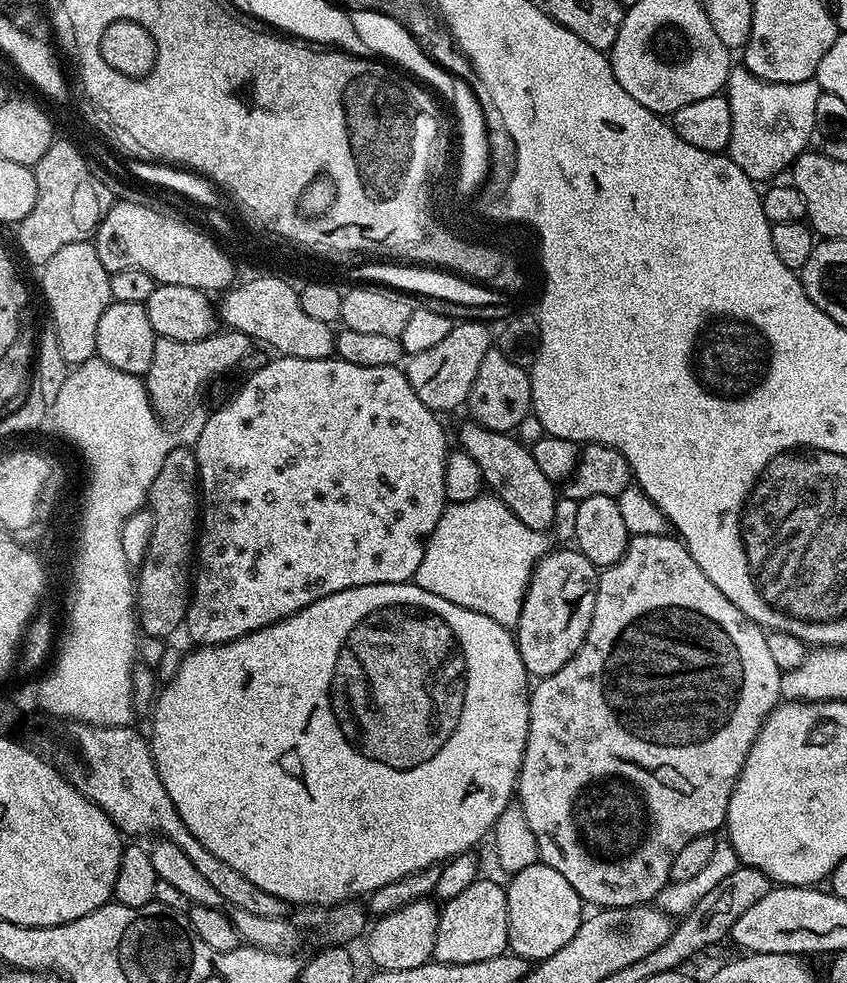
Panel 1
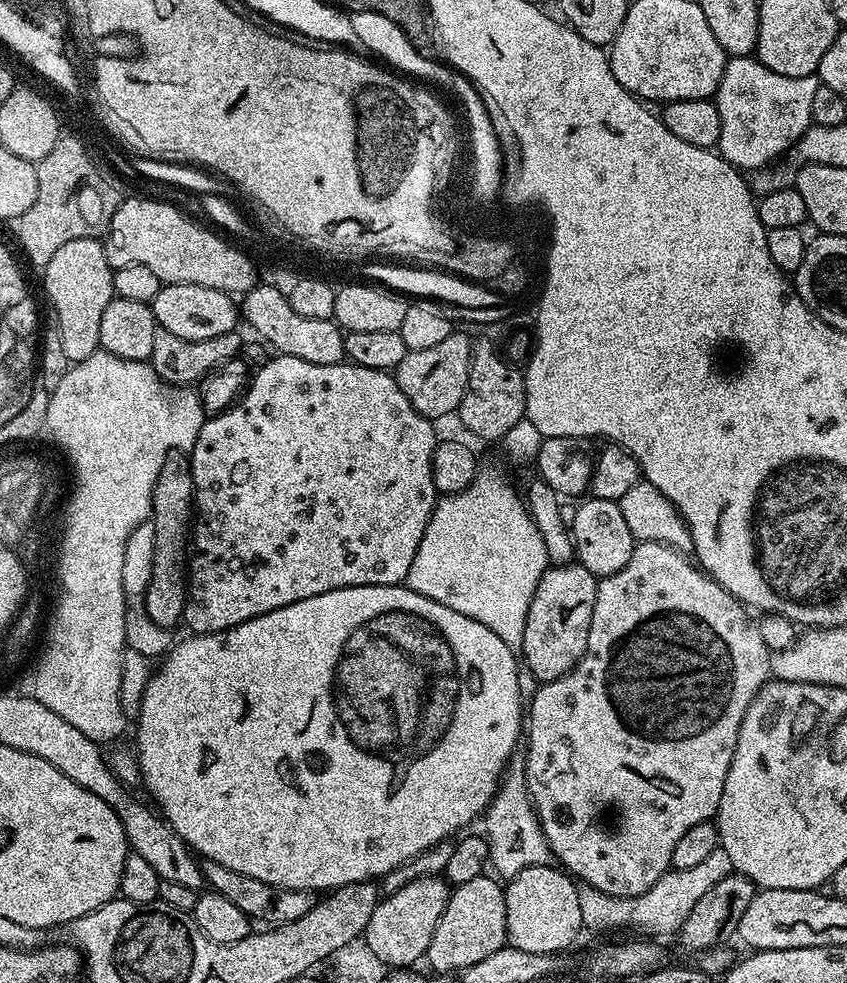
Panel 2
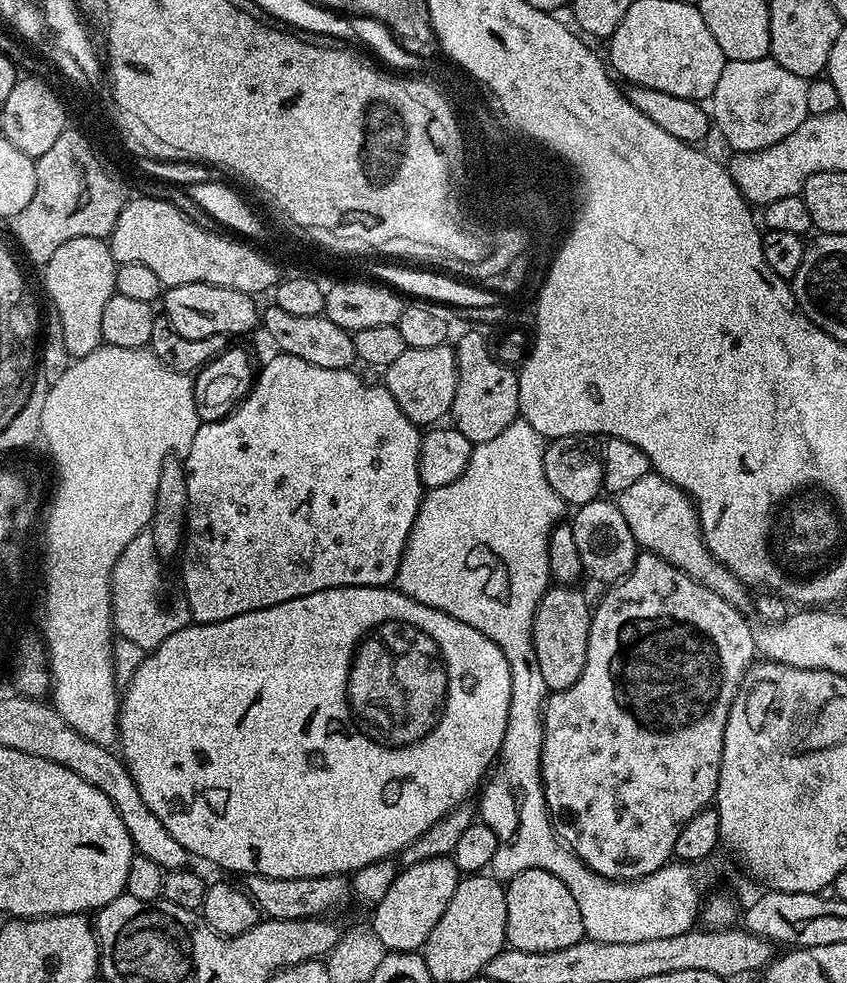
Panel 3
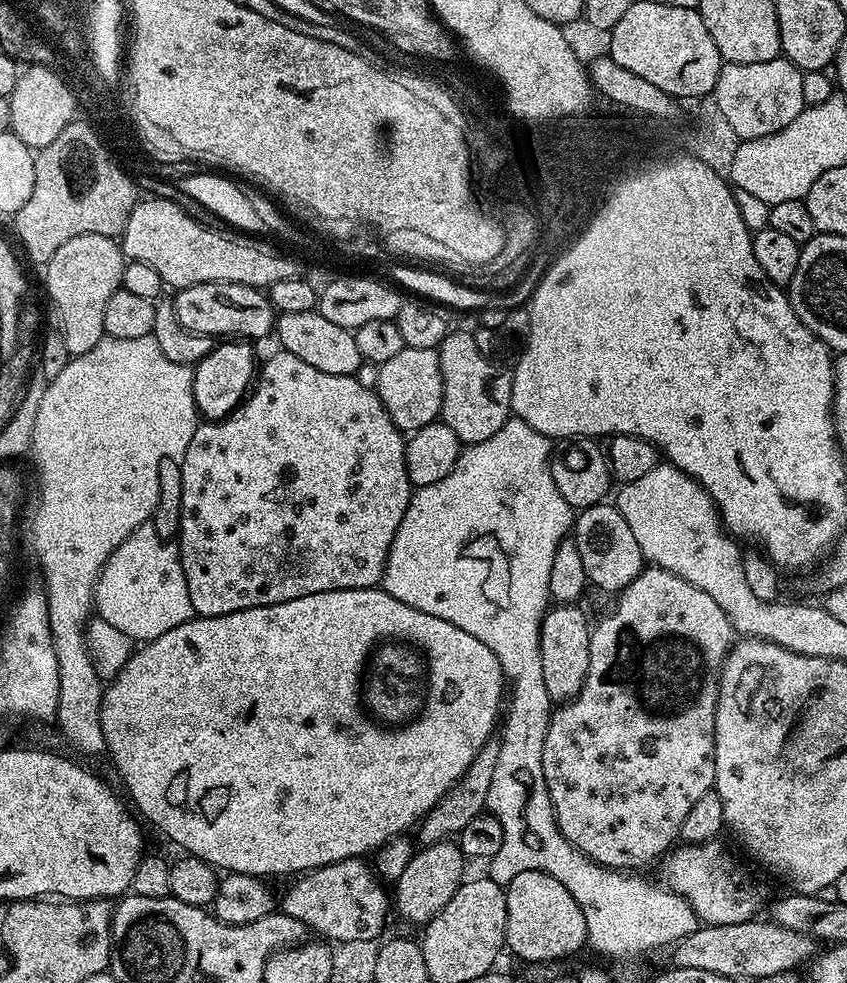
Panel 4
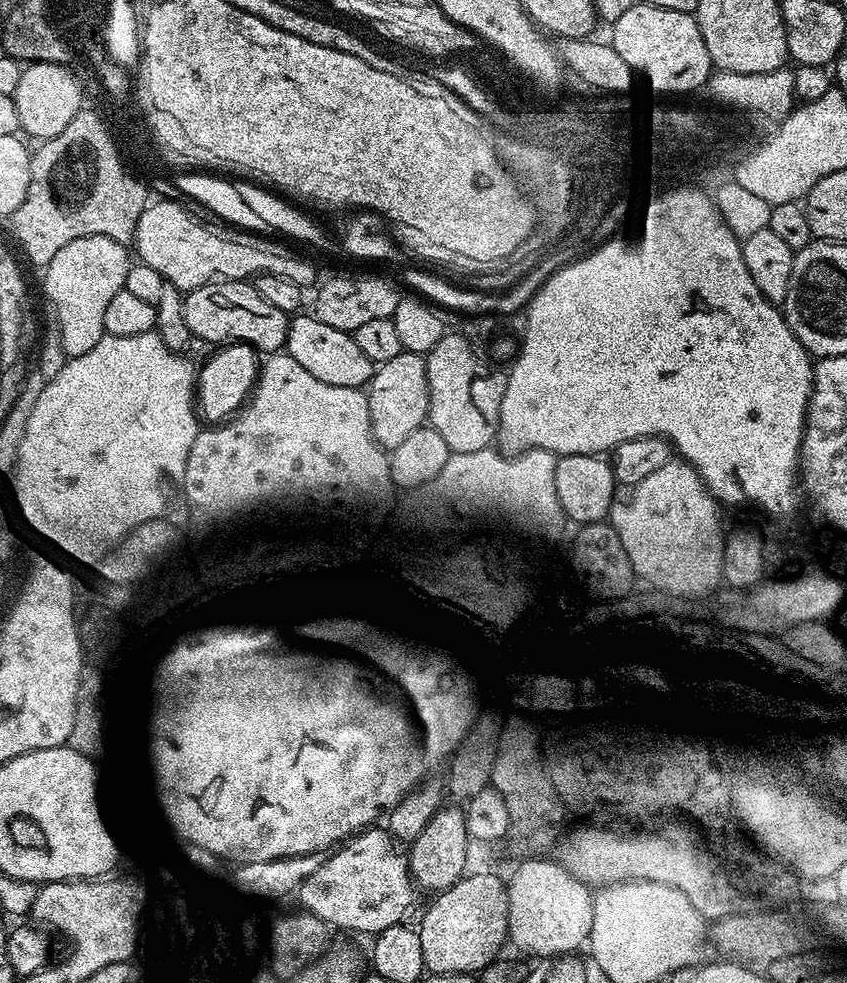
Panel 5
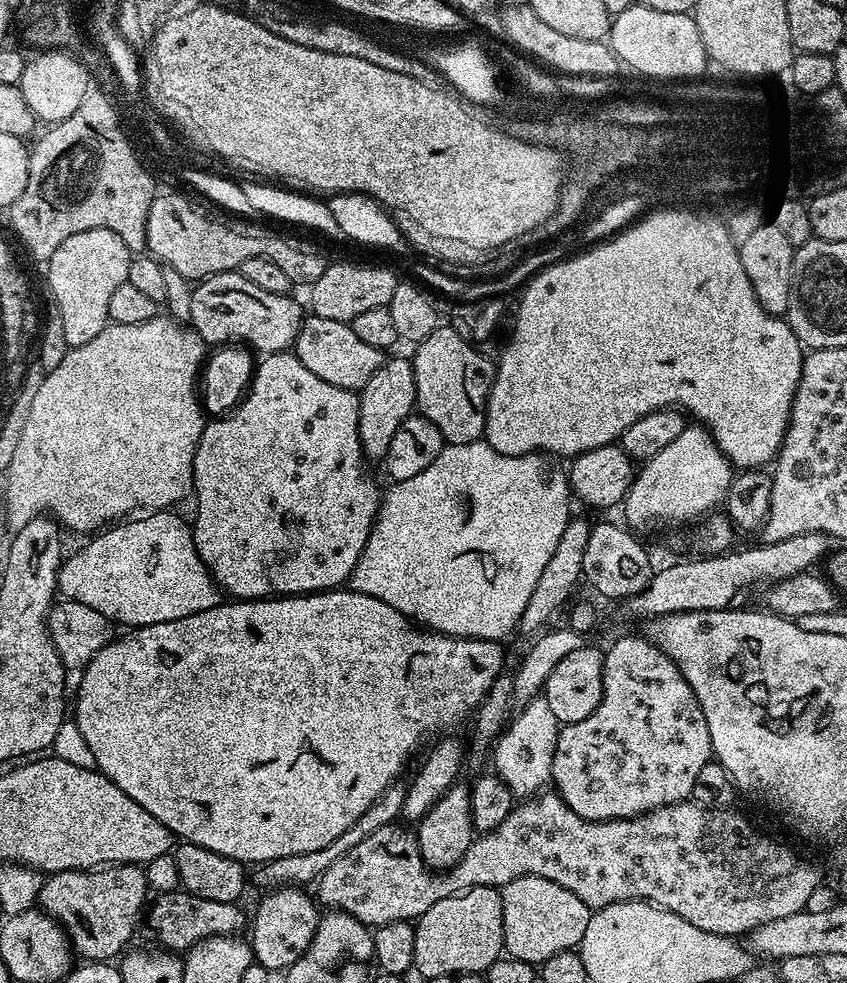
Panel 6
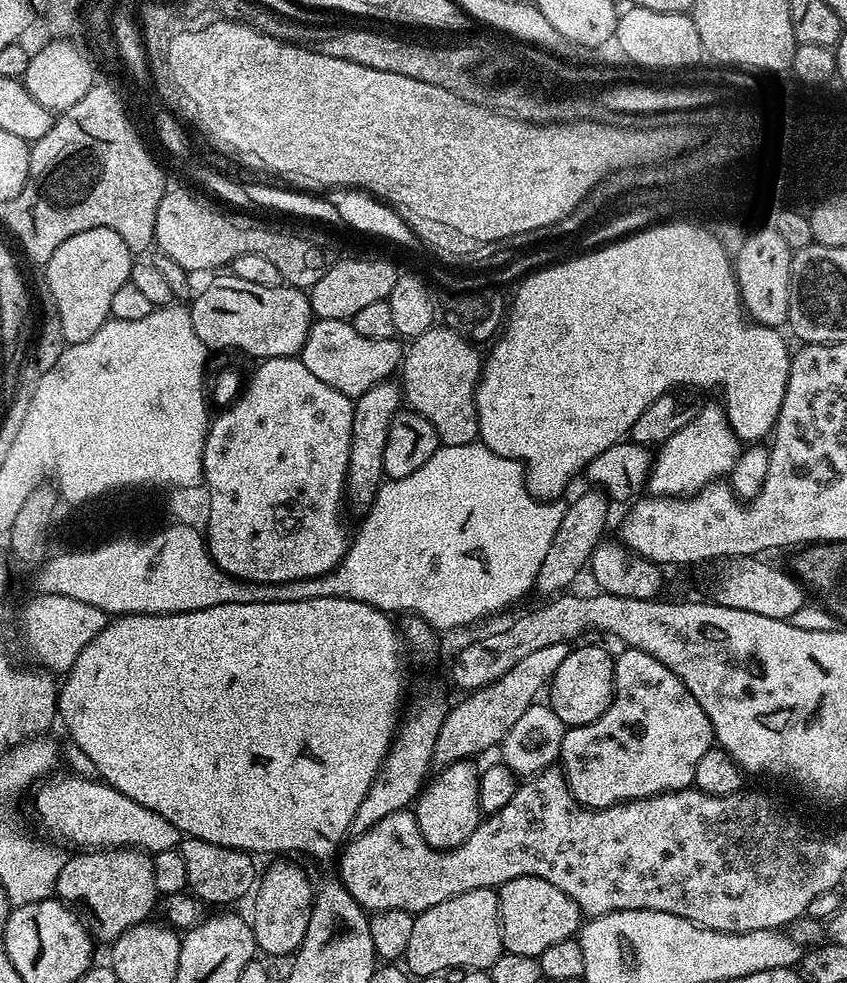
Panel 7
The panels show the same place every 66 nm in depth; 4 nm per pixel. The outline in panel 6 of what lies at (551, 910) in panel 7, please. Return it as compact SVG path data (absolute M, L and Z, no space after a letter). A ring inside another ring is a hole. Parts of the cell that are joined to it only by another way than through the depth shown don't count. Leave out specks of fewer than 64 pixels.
M519 876L499 889L502 898L504 952L511 959L540 965L554 954L573 951L582 942L593 909L558 882L537 876Z

